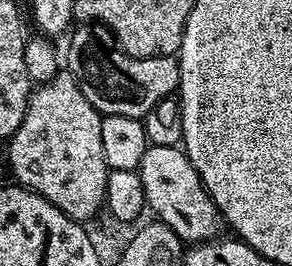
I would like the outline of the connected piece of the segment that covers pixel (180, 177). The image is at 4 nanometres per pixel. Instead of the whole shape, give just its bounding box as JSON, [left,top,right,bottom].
[139,145,226,243]

